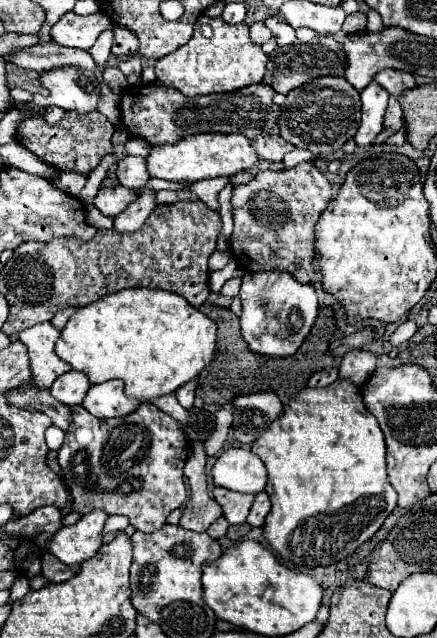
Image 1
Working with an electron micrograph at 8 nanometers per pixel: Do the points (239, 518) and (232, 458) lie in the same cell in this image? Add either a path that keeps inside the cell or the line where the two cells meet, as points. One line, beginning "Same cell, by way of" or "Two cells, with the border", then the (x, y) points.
Two cells, with the border (216, 486), (228, 488), (228, 490), (233, 490), (234, 492), (248, 493), (254, 495)

